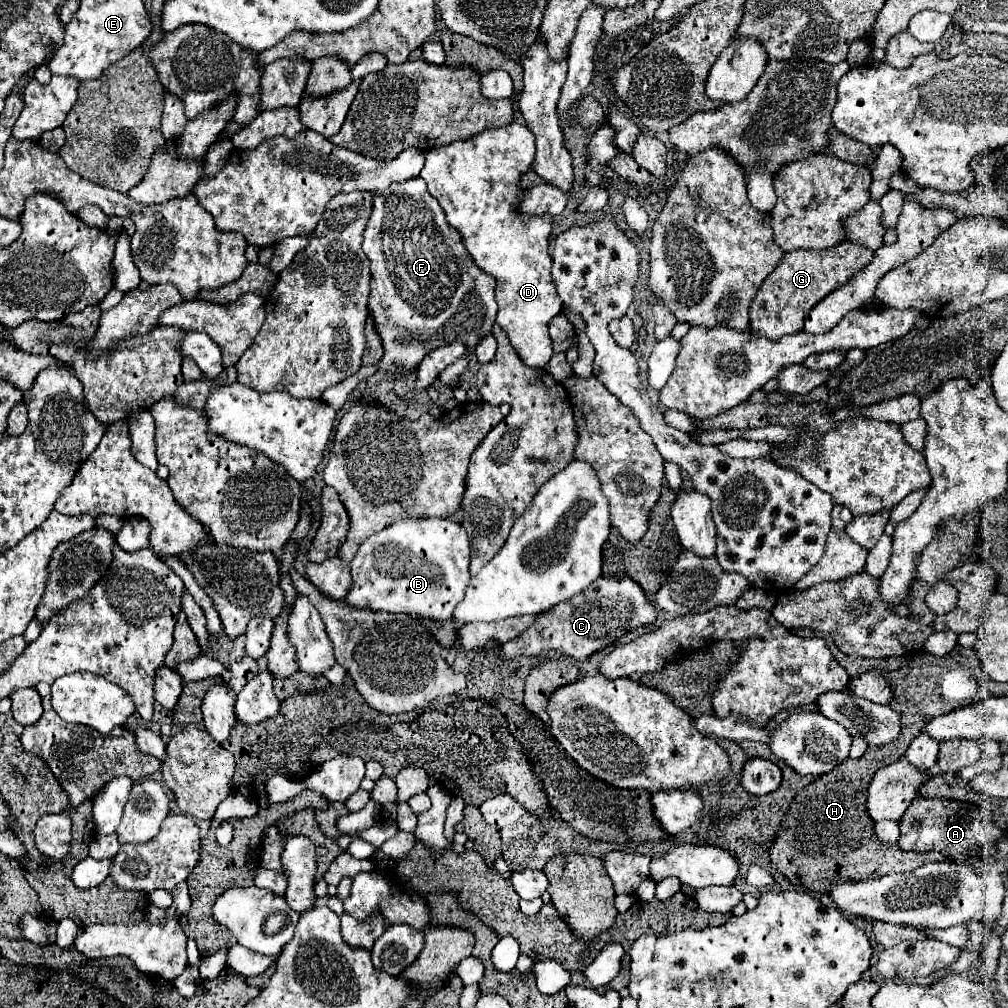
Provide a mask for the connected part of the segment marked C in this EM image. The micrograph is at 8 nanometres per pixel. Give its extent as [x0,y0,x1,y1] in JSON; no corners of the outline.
[501,578,657,662]

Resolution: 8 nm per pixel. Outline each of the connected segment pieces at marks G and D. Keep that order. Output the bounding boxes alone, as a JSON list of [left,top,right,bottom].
[[749,242,873,340],[421,124,575,368]]

